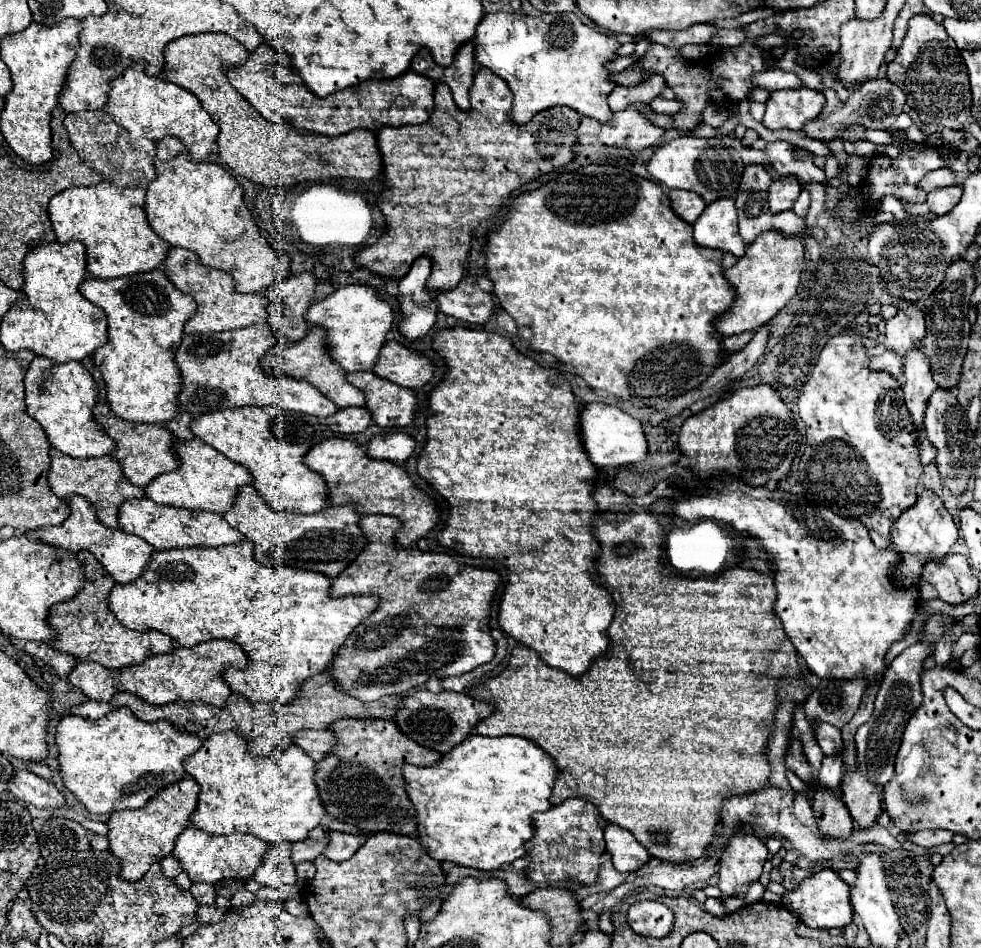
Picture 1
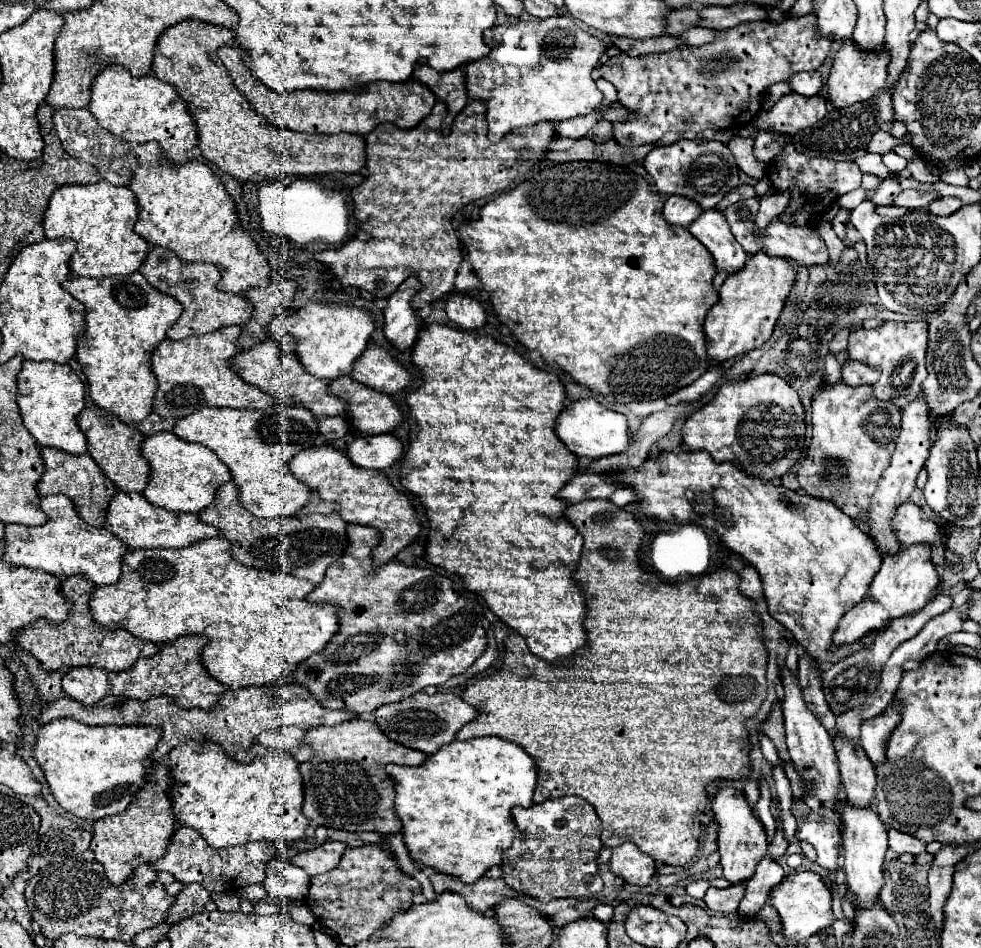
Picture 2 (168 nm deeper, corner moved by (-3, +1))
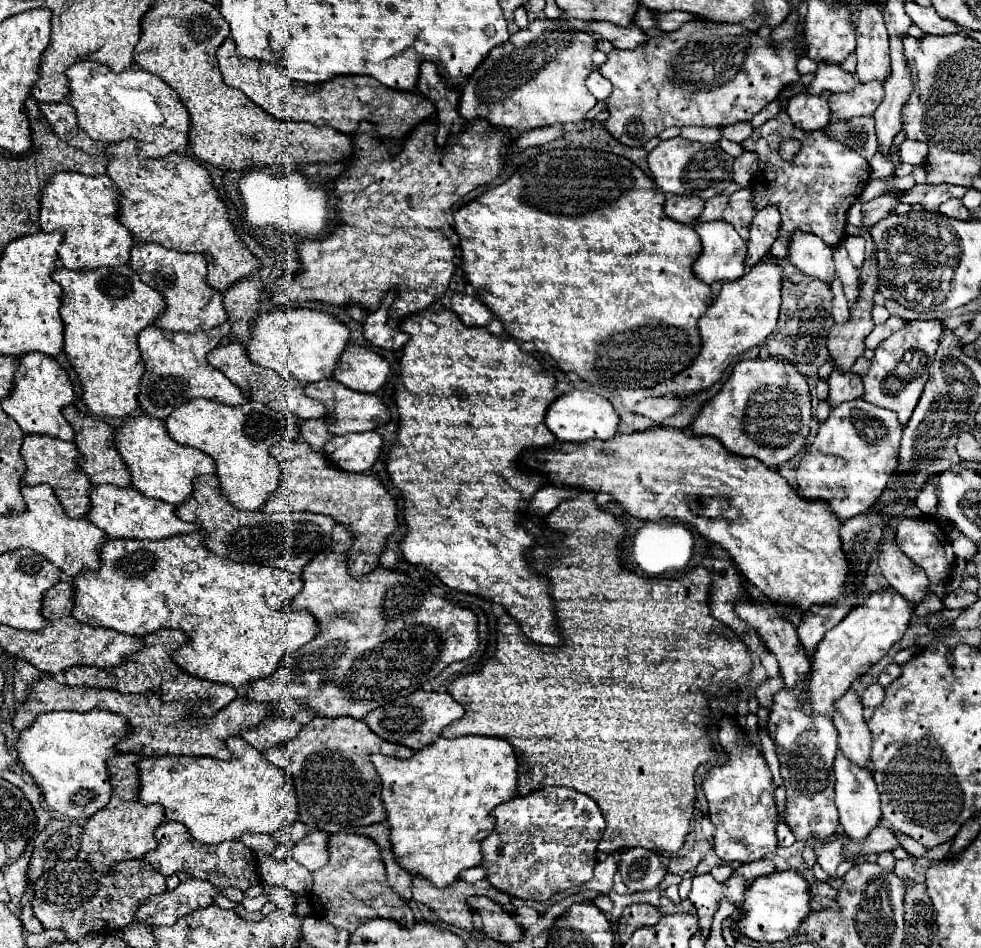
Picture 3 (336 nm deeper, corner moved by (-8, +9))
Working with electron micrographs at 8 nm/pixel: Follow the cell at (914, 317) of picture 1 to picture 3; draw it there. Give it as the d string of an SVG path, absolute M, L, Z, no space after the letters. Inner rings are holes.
M939 319L905 321L899 331L895 331L891 337L881 341L879 347L875 349L871 369L869 369L869 373L863 375L863 385L865 385L863 399L869 403L875 403L879 407L895 411L899 415L901 425L905 425L923 393L923 385L927 383L927 377L929 377L927 369L931 367L933 355L939 345L939 337L941 337L941 321ZM901 361L907 361L911 365L911 369L897 373L897 365Z

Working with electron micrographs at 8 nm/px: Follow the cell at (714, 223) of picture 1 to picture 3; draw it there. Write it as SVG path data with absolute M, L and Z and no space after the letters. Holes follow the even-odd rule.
M723 219L709 223L693 223L701 237L703 251L693 265L695 275L705 281L733 281L745 275L747 243Z

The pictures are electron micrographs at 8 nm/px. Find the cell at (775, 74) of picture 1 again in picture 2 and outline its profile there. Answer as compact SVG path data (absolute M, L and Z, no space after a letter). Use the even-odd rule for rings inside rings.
M810 71L810 73L796 73L794 77L790 77L788 81L792 85L792 89L804 97L814 97L820 93L824 81L820 77L818 71Z

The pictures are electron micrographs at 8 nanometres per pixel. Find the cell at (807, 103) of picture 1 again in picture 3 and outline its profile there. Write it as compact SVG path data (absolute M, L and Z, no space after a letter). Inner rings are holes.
M799 93L791 95L787 103L787 115L795 123L795 127L805 131L817 131L829 125L831 111L829 111L829 95L811 95L811 93Z

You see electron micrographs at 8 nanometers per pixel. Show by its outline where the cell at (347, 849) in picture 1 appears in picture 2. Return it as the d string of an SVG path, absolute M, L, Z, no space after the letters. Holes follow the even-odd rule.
M324 841L310 851L298 853L296 857L290 859L290 863L296 867L302 867L308 875L320 875L320 873L326 873L328 869L338 867L338 861L340 861L344 849L346 849L344 843Z

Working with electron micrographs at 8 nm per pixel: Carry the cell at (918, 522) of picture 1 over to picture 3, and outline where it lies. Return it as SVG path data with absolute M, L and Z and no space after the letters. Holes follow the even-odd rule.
M891 587L869 593L865 603L855 605L847 617L827 631L823 641L817 645L809 675L809 703L799 703L799 689L781 689L775 695L775 703L769 713L769 731L773 743L777 745L781 775L787 787L785 821L797 841L809 841L815 835L827 837L839 829L833 789L833 759L837 755L837 729L831 717L835 711L833 703L859 675L867 673L869 667L885 657L887 651L905 635L913 611L915 603L907 601L901 593L895 593Z

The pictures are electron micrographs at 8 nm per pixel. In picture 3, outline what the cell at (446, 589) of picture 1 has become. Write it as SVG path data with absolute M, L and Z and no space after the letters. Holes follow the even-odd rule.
M335 525L333 529L333 547L329 549L329 553L325 557L319 557L319 561L311 561L309 565L305 565L303 569L303 591L297 595L297 597L291 597L287 603L285 603L285 609L307 609L311 611L319 625L321 625L321 633L309 641L307 645L303 645L301 649L289 653L283 657L279 669L265 677L265 679L259 679L259 681L253 681L247 689L247 697L251 701L259 701L259 703L277 703L277 701L287 701L287 699L305 699L307 701L307 707L317 713L317 715L323 715L323 717L339 717L339 715L349 715L349 717L355 717L355 719L363 719L369 711L377 709L379 705L385 705L387 701L393 701L395 697L403 697L407 693L413 693L417 689L421 689L423 683L435 679L445 667L449 667L451 663L457 663L457 661L465 661L469 659L475 649L479 647L479 631L477 631L477 615L471 611L471 609L463 609L459 605L453 605L449 603L445 597L439 597L435 593L431 593L431 589L425 585L425 581L417 581L417 579L411 579L407 573L401 573L401 571L393 571L393 569L385 569L385 567L377 567L373 573L365 575L365 577L351 577L347 573L347 549L351 549L353 545L353 533L351 529L347 529L347 525Z

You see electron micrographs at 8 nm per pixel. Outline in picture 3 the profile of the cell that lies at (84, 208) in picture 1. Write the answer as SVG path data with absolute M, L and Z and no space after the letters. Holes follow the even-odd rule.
M57 173L41 195L41 229L63 229L65 239L57 251L59 261L67 269L119 267L129 263L133 233L119 223L121 193L107 175Z

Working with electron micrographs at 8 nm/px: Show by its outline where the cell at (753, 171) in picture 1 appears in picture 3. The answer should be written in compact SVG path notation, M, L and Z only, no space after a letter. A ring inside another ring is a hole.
M719 195L719 197L711 197L711 201L705 203L705 209L699 217L699 221L713 221L713 219L719 219L723 209L727 207L727 201L729 201L729 195Z

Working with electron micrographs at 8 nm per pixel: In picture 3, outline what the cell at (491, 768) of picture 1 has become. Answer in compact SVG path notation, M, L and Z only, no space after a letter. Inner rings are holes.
M465 735L457 739L439 737L435 743L417 751L409 759L397 759L387 755L371 757L381 783L383 783L383 803L387 809L387 821L391 825L391 843L395 851L395 861L407 871L425 875L435 887L447 887L459 881L465 869L477 867L483 863L481 841L489 837L495 829L495 819L491 811L507 801L517 797L517 779L519 763L509 741L485 737L485 735Z

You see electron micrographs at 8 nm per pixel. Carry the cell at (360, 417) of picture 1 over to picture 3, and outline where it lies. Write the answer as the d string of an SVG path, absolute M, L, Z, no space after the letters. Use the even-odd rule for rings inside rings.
M323 419L305 421L299 433L299 441L309 443L315 451L323 449L323 445L327 445L329 439L331 439L331 433L327 433L327 423Z

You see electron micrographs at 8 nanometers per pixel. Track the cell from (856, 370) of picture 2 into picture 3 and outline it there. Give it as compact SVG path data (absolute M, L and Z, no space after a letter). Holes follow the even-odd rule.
M831 373L829 377L829 403L839 405L863 395L863 381L859 375L851 373Z

